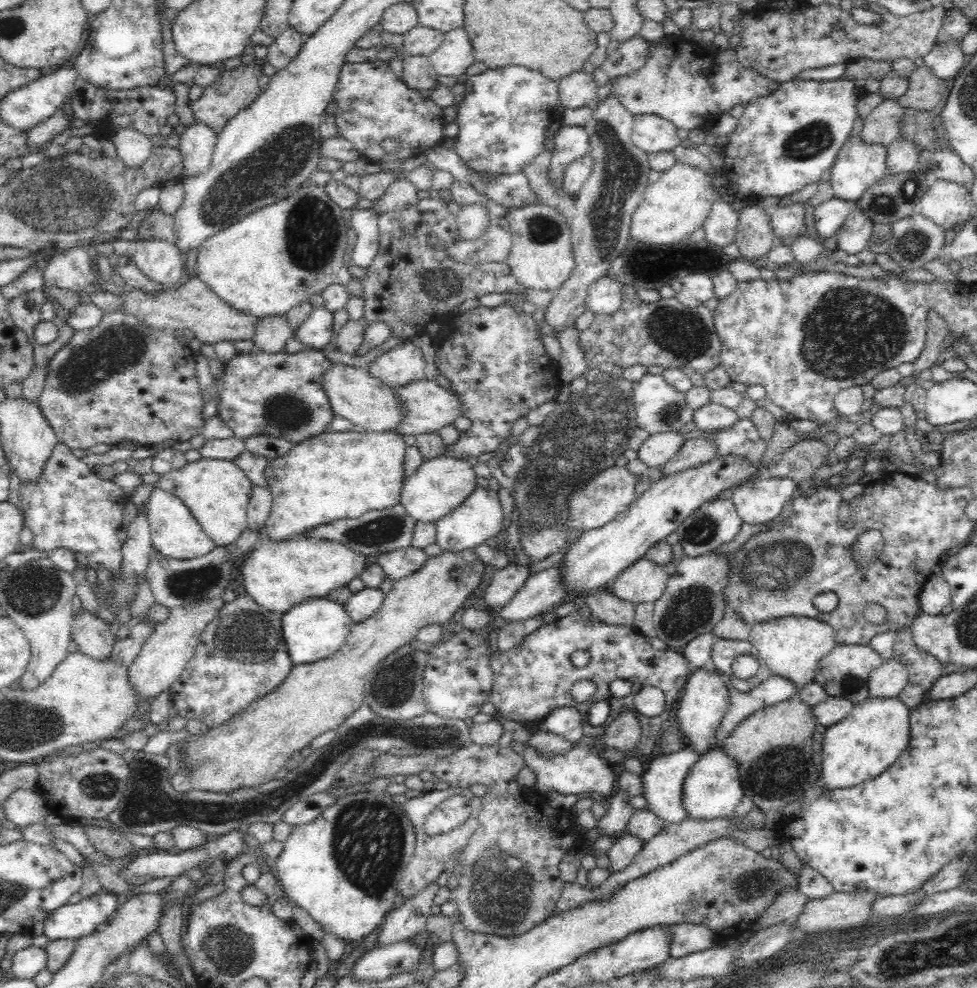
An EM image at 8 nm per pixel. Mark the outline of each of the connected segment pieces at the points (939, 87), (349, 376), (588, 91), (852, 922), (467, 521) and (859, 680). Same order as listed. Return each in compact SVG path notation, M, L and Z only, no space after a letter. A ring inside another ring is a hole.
M925 65L916 67L909 76L908 90L897 98L898 104L920 111L936 111L950 92L952 81L936 78Z
M334 362L326 374L322 374L322 385L328 395L330 406L335 414L347 418L356 429L374 433L395 431L403 422L404 409L400 399L396 399L393 388L374 378L368 368L352 367L340 362Z
M576 71L557 80L558 106L563 105L568 109L586 106L596 98L598 85L594 82L592 72Z
M860 890L853 893L834 891L826 898L809 898L795 925L804 934L864 926L872 916L871 902L878 896L871 890Z
M476 486L474 492L458 508L445 514L444 517L440 517L435 522L435 543L443 551L448 552L473 549L475 546L485 543L488 538L492 538L492 536L496 536L500 532L503 518L504 512L502 511L502 507L500 507L498 492L487 487Z
M837 645L818 662L813 682L822 685L828 697L846 698L856 705L869 698L869 674L884 661L869 645Z

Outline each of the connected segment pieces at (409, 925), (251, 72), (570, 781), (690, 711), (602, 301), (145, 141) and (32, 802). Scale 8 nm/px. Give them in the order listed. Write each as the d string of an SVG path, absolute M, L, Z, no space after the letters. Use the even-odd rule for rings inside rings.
M430 882L424 890L418 894L406 898L406 902L400 908L393 909L385 916L382 922L382 931L378 935L376 945L394 944L426 929L426 918L430 916L433 898L439 890L438 883Z
M255 61L249 65L241 63L237 68L230 70L225 70L222 67L220 69L218 78L206 86L202 95L197 100L191 101L189 106L195 120L210 126L216 134L224 128L230 118L250 106L263 91L259 85L259 76L262 75L260 62Z
M576 744L565 754L558 754L554 758L547 758L528 745L523 750L522 756L525 765L536 775L535 784L531 790L536 789L546 795L559 793L583 796L587 792L596 792L599 799L607 801L618 787L618 777L614 774L612 765L594 754L588 745Z
M711 665L707 668L694 670L688 677L684 686L683 696L680 698L680 706L676 710L677 727L685 736L685 746L693 748L698 755L707 754L714 749L714 736L720 726L722 716L730 706L730 691L728 680L718 673Z
M608 277L598 278L590 284L585 306L595 316L607 316L616 312L622 302L622 284Z
M131 128L120 129L112 134L117 156L129 168L143 166L151 156L154 147L149 139L145 134Z
M16 789L2 803L5 818L11 826L44 822L50 813L44 797L37 790Z

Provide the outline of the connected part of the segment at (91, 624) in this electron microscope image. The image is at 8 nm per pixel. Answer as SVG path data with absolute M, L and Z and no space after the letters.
M83 608L79 615L73 616L71 640L76 643L78 652L98 661L110 659L116 640L109 624Z

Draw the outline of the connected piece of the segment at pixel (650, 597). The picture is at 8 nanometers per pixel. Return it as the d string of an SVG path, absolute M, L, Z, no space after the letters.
M646 557L639 558L615 579L610 592L622 600L640 604L655 602L662 596L669 574L663 566Z

